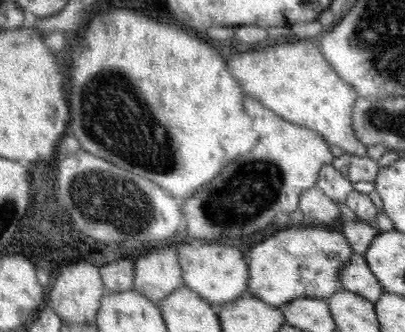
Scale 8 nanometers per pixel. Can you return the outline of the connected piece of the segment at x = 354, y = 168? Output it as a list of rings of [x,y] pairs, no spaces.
[[[346,151],[332,161],[332,165],[352,183],[371,182],[382,168],[377,161],[367,155],[359,156]]]

